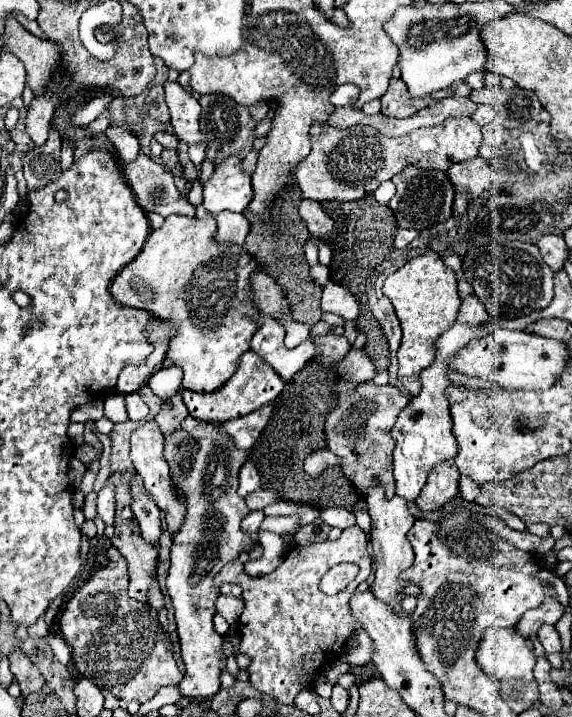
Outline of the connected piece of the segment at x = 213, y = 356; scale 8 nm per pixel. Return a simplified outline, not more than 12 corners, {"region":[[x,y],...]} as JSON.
{"region":[[166,217],[110,287],[172,321],[166,357],[210,393],[250,349],[256,259]]}

